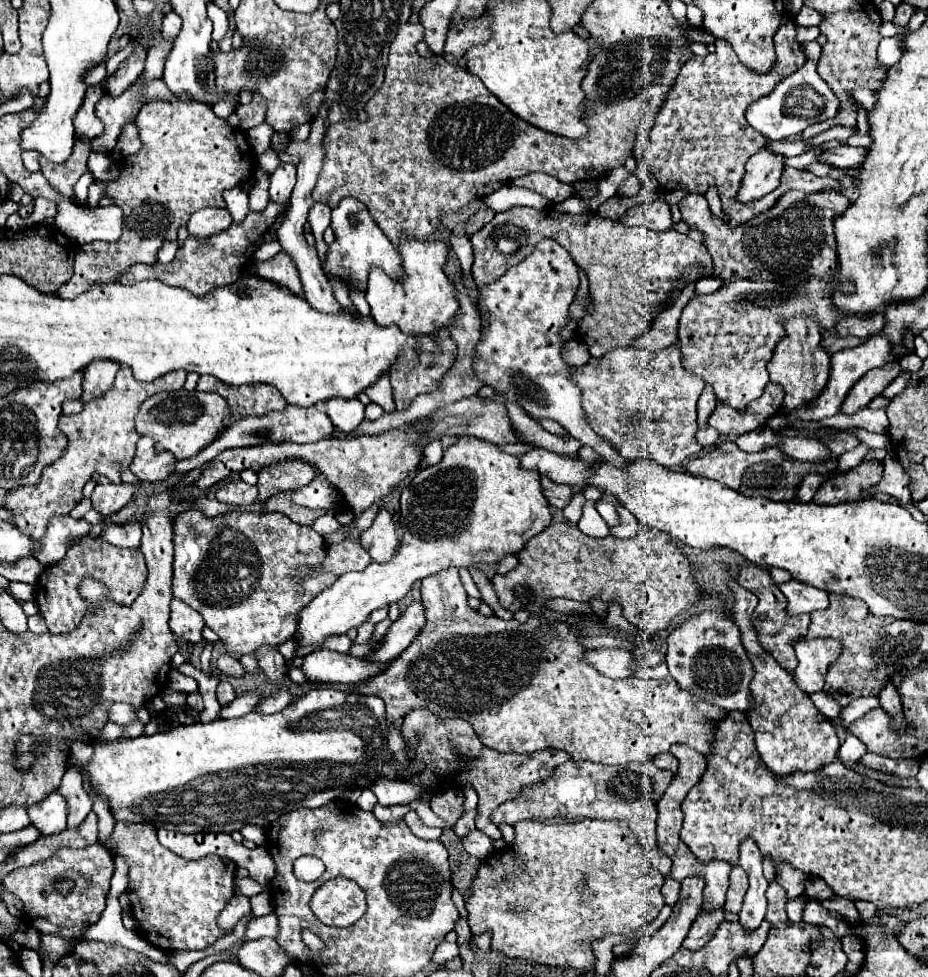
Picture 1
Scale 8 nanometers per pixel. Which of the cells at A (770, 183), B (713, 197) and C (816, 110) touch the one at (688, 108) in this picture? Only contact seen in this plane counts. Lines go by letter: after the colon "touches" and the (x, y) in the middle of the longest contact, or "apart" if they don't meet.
A: touches (742, 177)
B: touches (719, 195)
C: touches (765, 96)

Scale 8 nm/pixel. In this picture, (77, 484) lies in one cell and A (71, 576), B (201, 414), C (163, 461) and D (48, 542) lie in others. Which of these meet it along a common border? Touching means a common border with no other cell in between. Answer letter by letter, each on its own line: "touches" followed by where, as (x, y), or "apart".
A: apart
B: touches (144, 401)
C: touches (134, 451)
D: touches (49, 523)

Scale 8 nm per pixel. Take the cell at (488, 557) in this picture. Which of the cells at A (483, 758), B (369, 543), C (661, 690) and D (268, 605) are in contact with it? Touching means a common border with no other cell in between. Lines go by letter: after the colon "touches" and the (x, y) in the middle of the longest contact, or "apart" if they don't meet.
A: apart
B: touches (394, 549)
C: touches (440, 571)
D: touches (312, 600)

